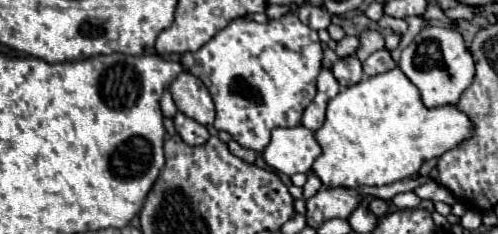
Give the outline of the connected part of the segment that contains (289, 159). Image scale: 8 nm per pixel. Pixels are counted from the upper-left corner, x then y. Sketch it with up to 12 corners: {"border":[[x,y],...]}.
{"border":[[304,126],[274,128],[260,152],[286,176],[310,172],[320,146]]}

